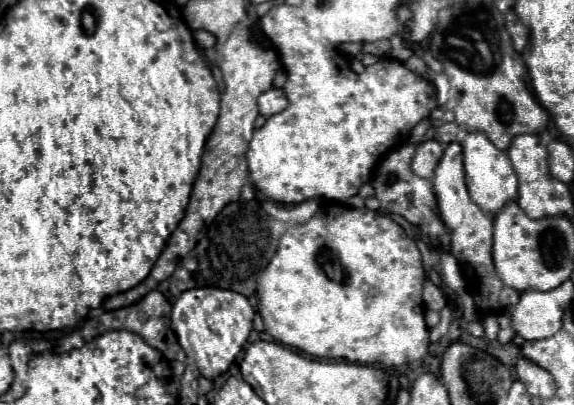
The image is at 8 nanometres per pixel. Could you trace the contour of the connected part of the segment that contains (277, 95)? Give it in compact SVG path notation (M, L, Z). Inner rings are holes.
M271 87L269 91L265 91L261 97L259 97L259 113L263 117L271 117L279 111L283 111L287 107L287 97L283 93L283 89L275 89Z

